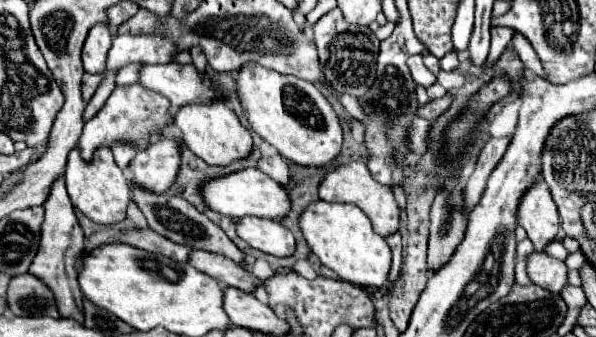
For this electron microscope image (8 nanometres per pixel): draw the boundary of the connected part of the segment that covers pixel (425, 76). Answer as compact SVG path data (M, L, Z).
M420 54L410 56L410 58L406 60L406 66L408 66L410 74L412 74L412 80L414 80L418 86L428 88L428 86L432 86L432 84L436 82L436 76L434 76L426 66L424 66L424 62L422 62L422 56L420 56Z

